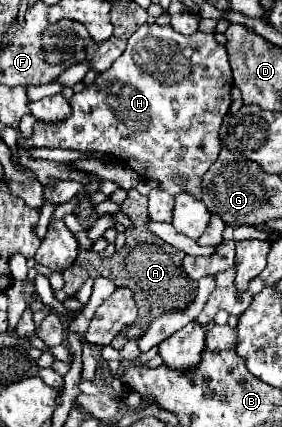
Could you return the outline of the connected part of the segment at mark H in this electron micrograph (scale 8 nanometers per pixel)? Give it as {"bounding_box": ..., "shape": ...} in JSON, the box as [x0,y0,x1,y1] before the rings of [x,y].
{"bounding_box":[27,23,233,197],"shape":[[[145,23],[129,37],[123,55],[117,57],[107,71],[99,73],[91,85],[69,99],[73,113],[63,123],[51,127],[35,121],[35,133],[27,145],[101,151],[127,163],[143,179],[159,181],[161,189],[171,195],[187,191],[201,197],[201,177],[217,161],[221,151],[219,127],[231,105],[231,89],[233,79],[227,49],[219,45],[211,33],[197,31],[187,37],[173,31],[169,25],[159,27],[155,23]]]}

